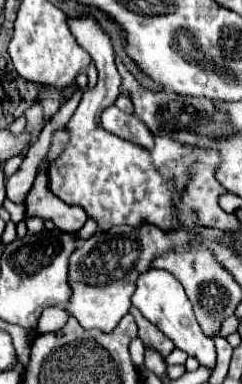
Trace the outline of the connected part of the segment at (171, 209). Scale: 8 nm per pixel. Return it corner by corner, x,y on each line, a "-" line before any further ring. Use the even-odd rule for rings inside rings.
91,16
69,18
67,22
77,42
93,58
99,72
99,82
93,90
83,92
75,114
65,124
69,142
61,156
47,168
47,188
65,204
81,206
87,216
97,222
97,230
109,230
117,224
153,224
163,232
175,232
179,228
179,210
173,192
173,176
161,176
149,150
121,140
99,126
101,112
115,104
121,88
121,76
115,66
115,52
111,48
109,36

